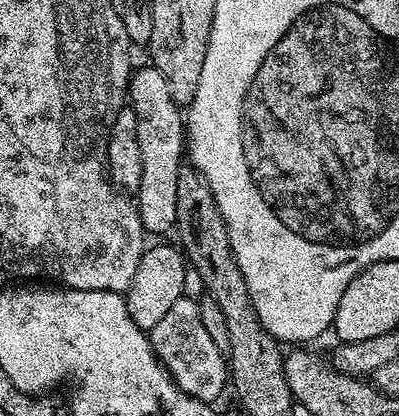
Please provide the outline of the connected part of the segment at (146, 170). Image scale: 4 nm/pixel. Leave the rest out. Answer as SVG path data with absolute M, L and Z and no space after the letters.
M150 63L144 65L144 69L136 68L132 72L129 82L129 107L137 115L137 145L141 147L141 183L137 194L137 204L141 223L148 234L167 233L175 229L175 220L177 219L177 179L179 178L179 169L185 163L185 113L180 106L175 104L173 95L169 95L169 83L165 83L165 75L161 75L161 71L157 71L155 66Z

